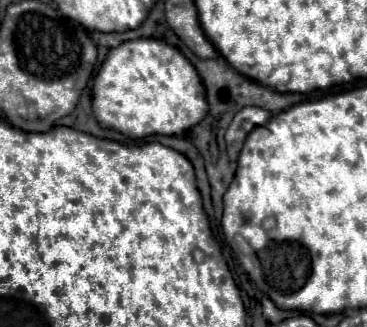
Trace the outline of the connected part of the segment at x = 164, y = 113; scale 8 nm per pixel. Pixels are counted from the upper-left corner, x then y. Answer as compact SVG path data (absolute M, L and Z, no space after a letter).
M142 37L110 49L94 77L92 109L102 127L142 139L154 133L184 135L206 117L208 103L204 101L204 85L194 65L176 47Z

